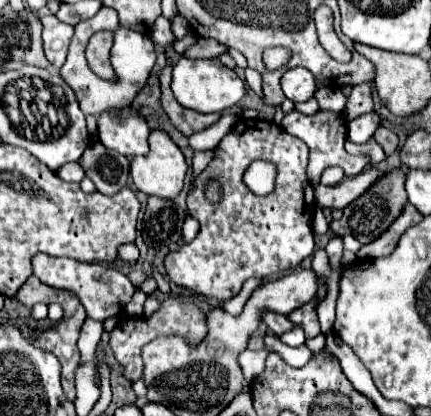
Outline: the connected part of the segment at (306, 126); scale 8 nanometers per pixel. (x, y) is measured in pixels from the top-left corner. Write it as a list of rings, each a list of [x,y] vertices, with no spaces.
[[[292,111],[292,113],[286,113],[284,119],[282,119],[282,129],[298,139],[302,139],[308,149],[310,149],[310,155],[308,155],[308,167],[306,167],[306,175],[308,175],[308,181],[312,185],[320,183],[320,175],[326,167],[330,165],[338,165],[344,169],[344,173],[348,177],[354,177],[358,173],[362,173],[364,169],[368,169],[372,163],[370,163],[370,157],[366,155],[348,155],[344,151],[344,139],[346,139],[346,121],[342,121],[342,115],[338,113],[332,113],[332,111],[318,111],[310,117],[298,113],[298,111]]]

